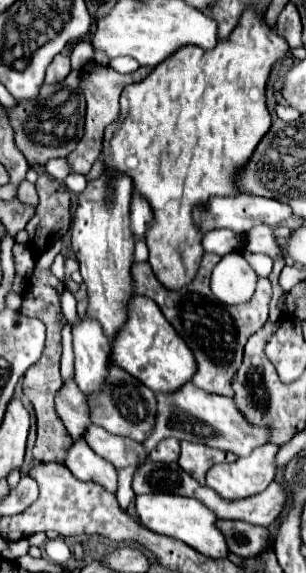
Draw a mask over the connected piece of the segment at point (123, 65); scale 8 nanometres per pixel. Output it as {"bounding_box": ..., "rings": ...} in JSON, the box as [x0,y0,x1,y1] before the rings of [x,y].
{"bounding_box":[110,57,138,73],"rings":[[[114,57],[114,59],[110,59],[110,65],[120,73],[130,73],[130,71],[138,69],[134,59],[130,59],[130,57]]]}

